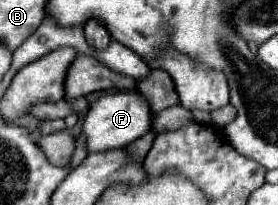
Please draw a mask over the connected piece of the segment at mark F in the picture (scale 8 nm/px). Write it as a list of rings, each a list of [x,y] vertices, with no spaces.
[[[116,92],[116,94],[104,94],[100,96],[92,106],[84,120],[84,134],[88,138],[88,150],[100,152],[108,148],[122,148],[130,142],[138,140],[146,132],[150,132],[152,124],[152,110],[148,100],[138,92]]]

